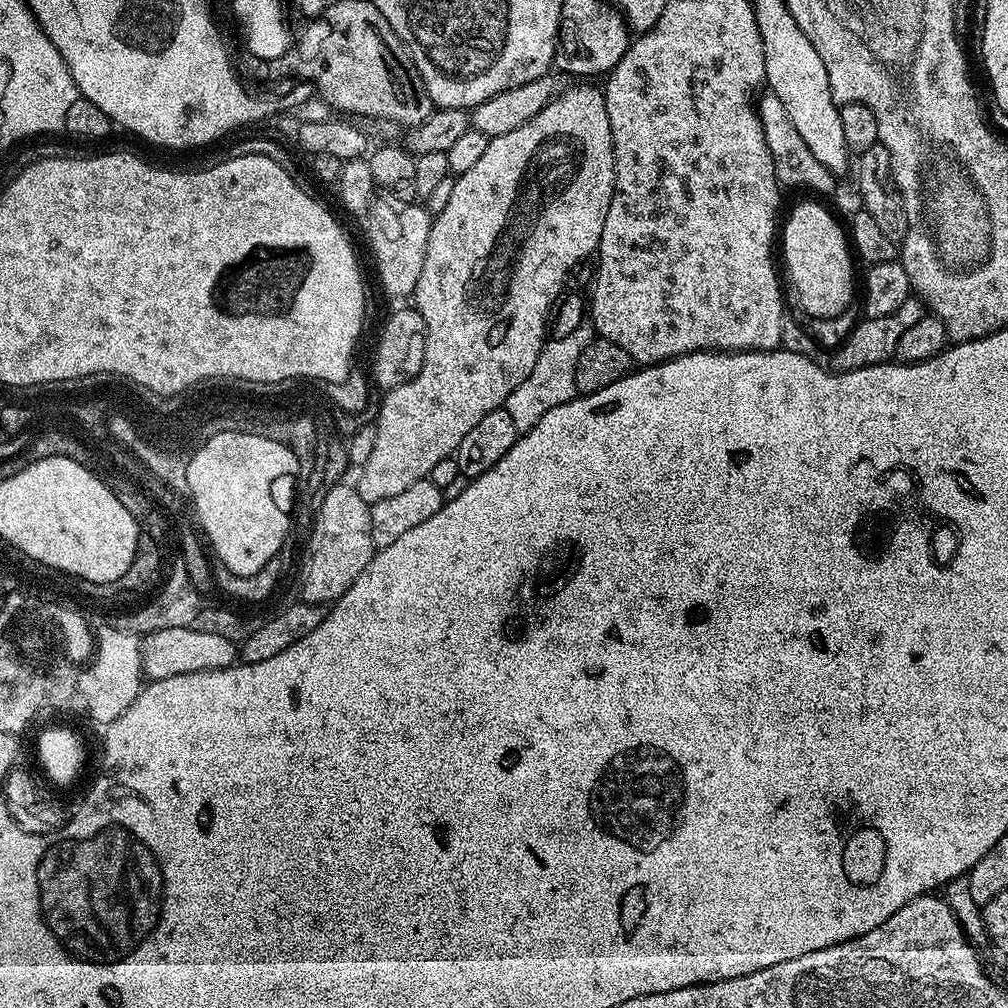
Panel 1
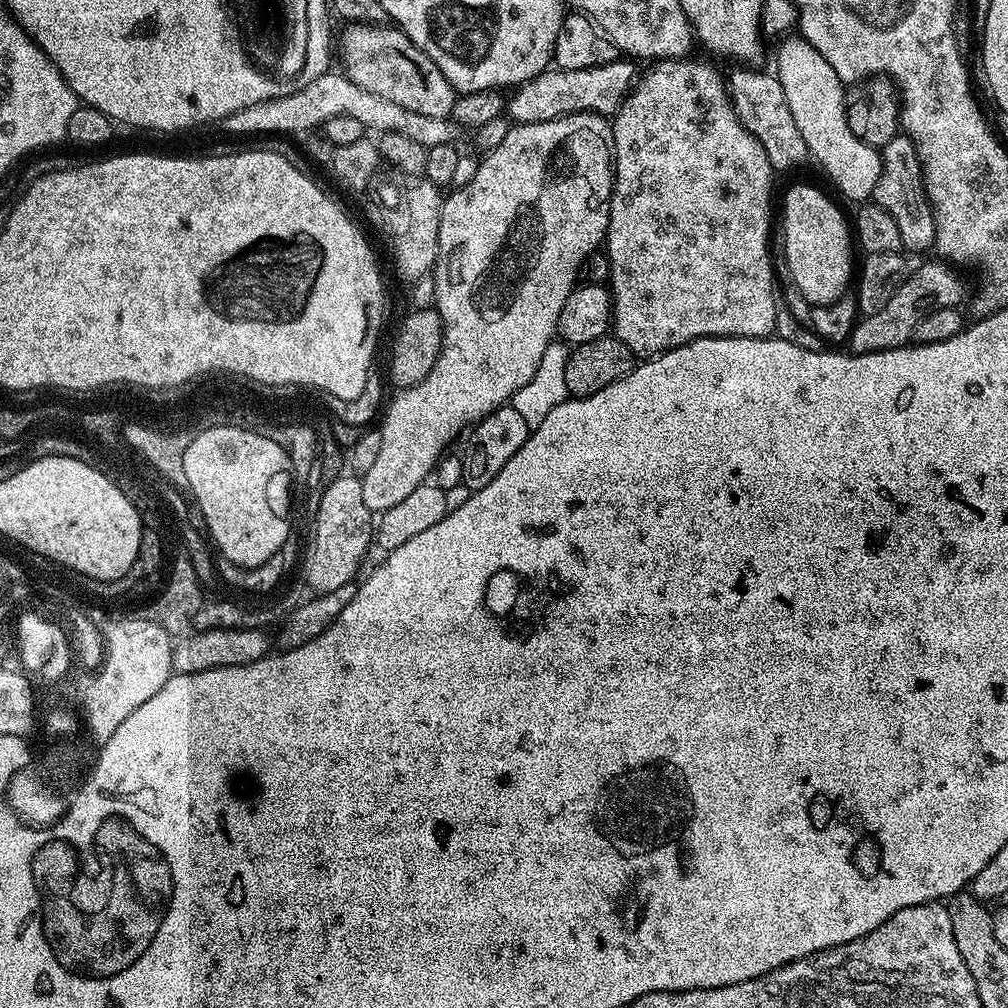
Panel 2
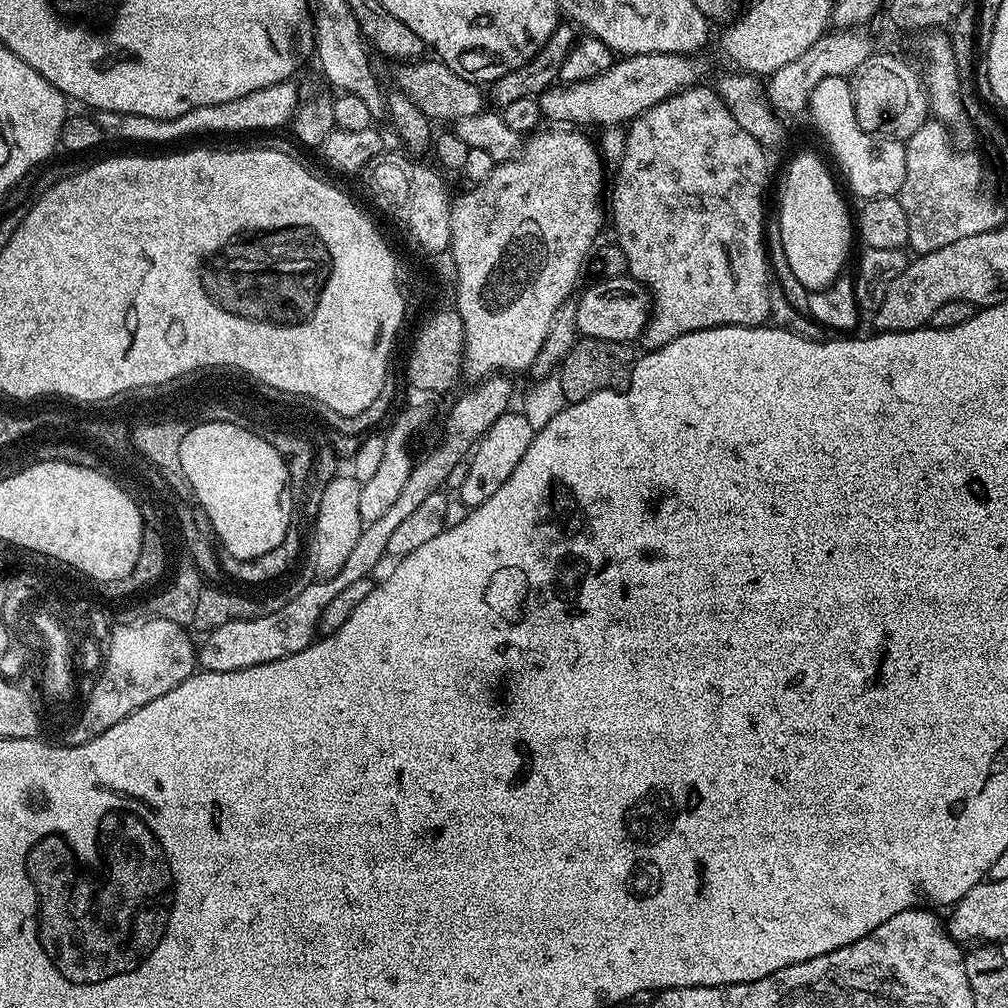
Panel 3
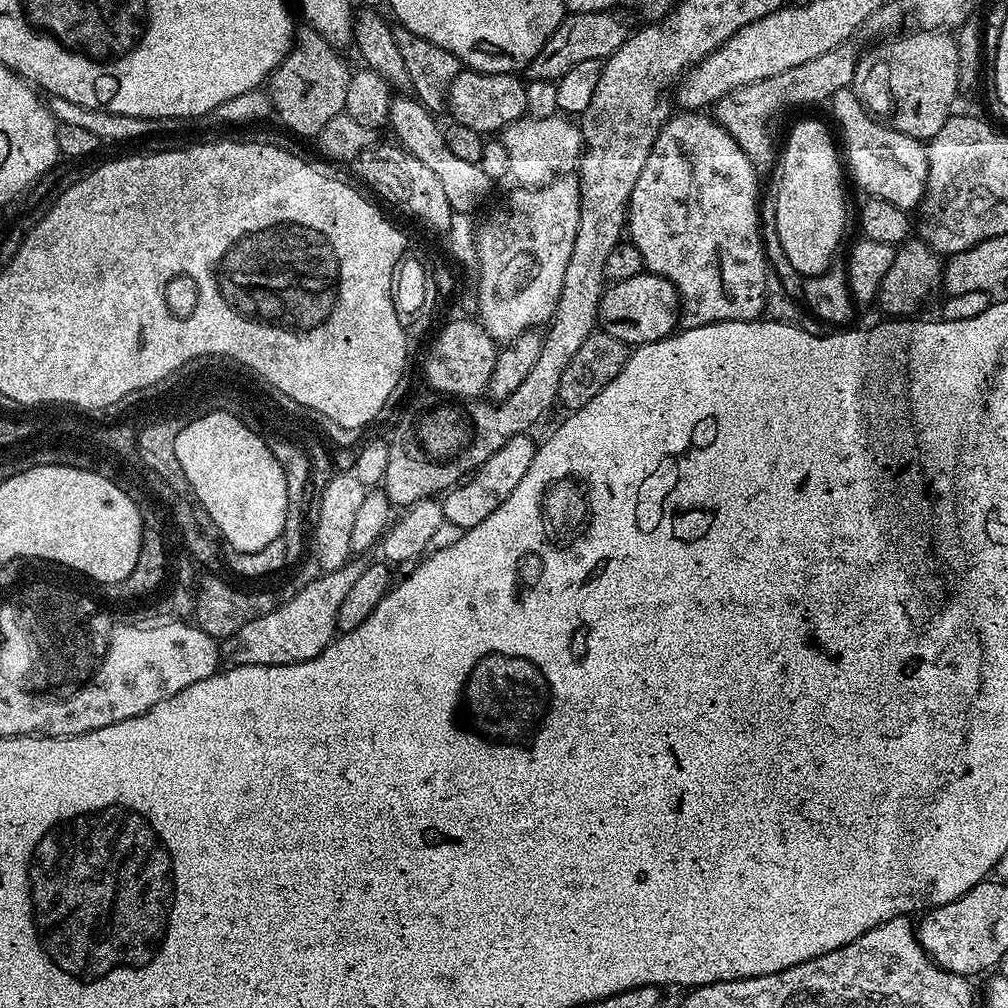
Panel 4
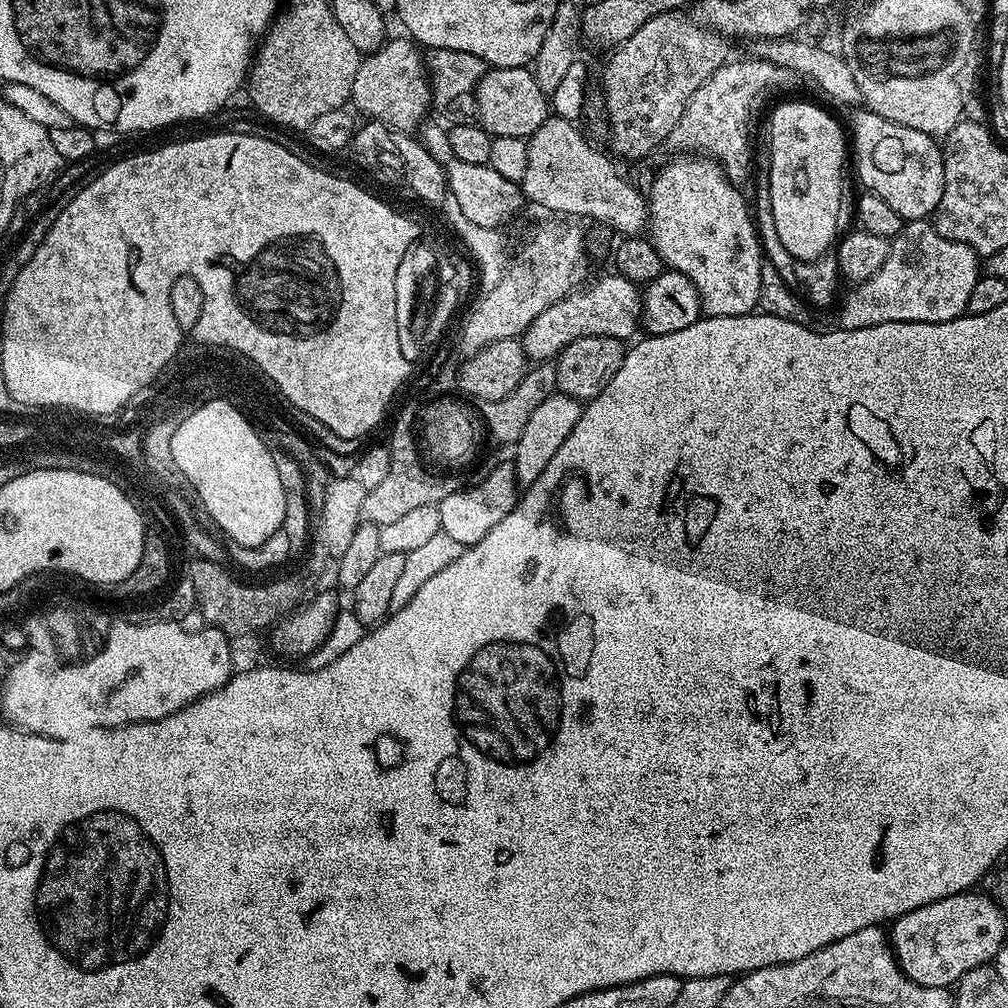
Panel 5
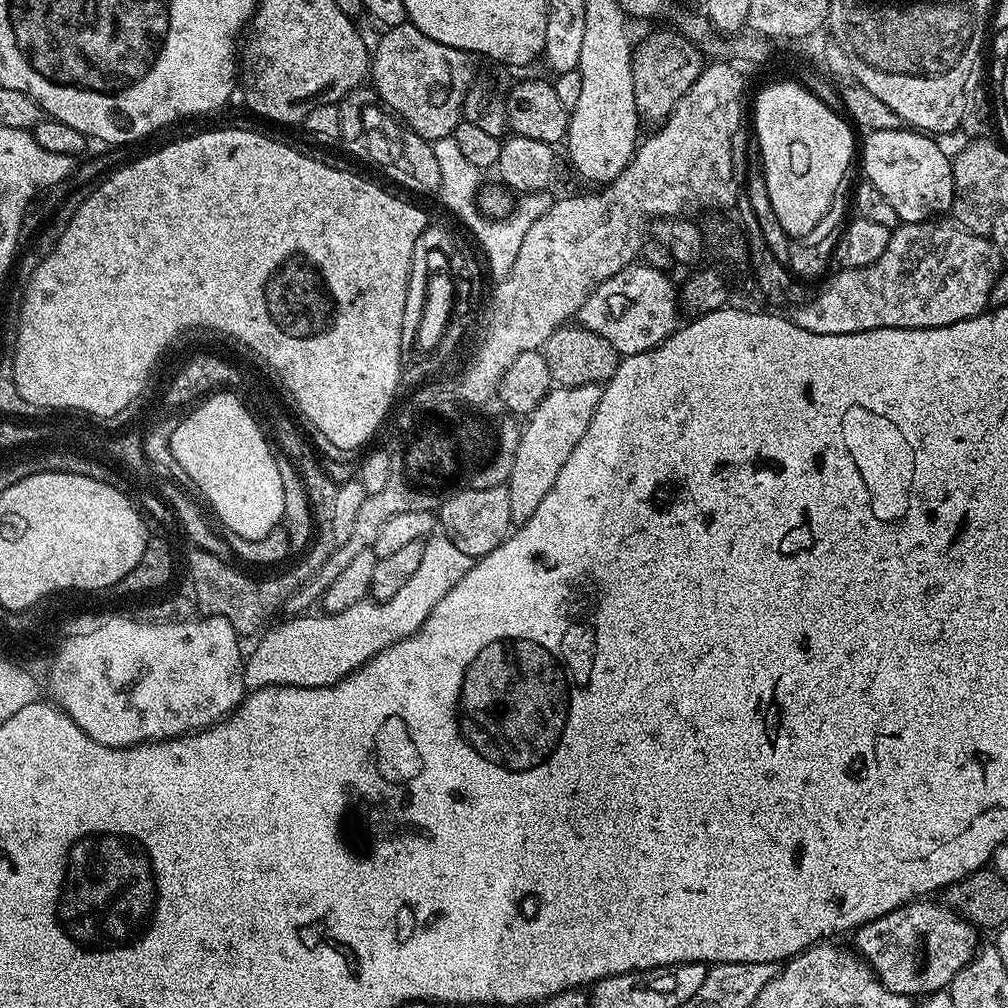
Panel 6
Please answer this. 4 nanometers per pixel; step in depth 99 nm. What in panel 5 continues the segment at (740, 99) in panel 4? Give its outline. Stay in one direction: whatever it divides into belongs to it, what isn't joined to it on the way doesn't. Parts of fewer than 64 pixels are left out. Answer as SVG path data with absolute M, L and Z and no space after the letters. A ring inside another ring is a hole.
M755 58L747 59L733 59L714 70L714 74L710 74L710 78L706 78L706 82L702 82L694 94L690 94L690 102L686 102L686 110L682 110L678 126L674 126L667 138L667 143L673 144L681 153L699 154L715 160L728 176L728 181L737 186L749 183L754 155L752 135L759 124L761 127L766 109L780 98L775 96L794 91L798 82L797 72L786 66L774 66L774 62Z

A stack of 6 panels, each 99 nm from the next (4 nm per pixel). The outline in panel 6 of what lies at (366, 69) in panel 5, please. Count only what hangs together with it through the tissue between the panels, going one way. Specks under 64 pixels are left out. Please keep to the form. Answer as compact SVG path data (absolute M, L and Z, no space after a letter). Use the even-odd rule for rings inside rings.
M410 22L393 24L380 36L380 41L374 44L370 56L370 84L376 87L380 100L387 111L395 119L401 121L405 128L418 134L429 142L447 140L455 133L464 115L464 102L469 99L474 87L472 79L476 76L476 68L472 65L473 57L469 53L446 46L442 42L434 42L422 30L418 30Z

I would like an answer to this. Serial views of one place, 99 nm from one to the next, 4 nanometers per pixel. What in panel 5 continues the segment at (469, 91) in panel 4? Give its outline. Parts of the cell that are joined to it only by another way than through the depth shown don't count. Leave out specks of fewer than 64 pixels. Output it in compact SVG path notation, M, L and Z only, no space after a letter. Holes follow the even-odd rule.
M489 67L476 84L475 119L488 135L506 138L529 138L550 117L549 93L538 86L531 67L494 68Z

